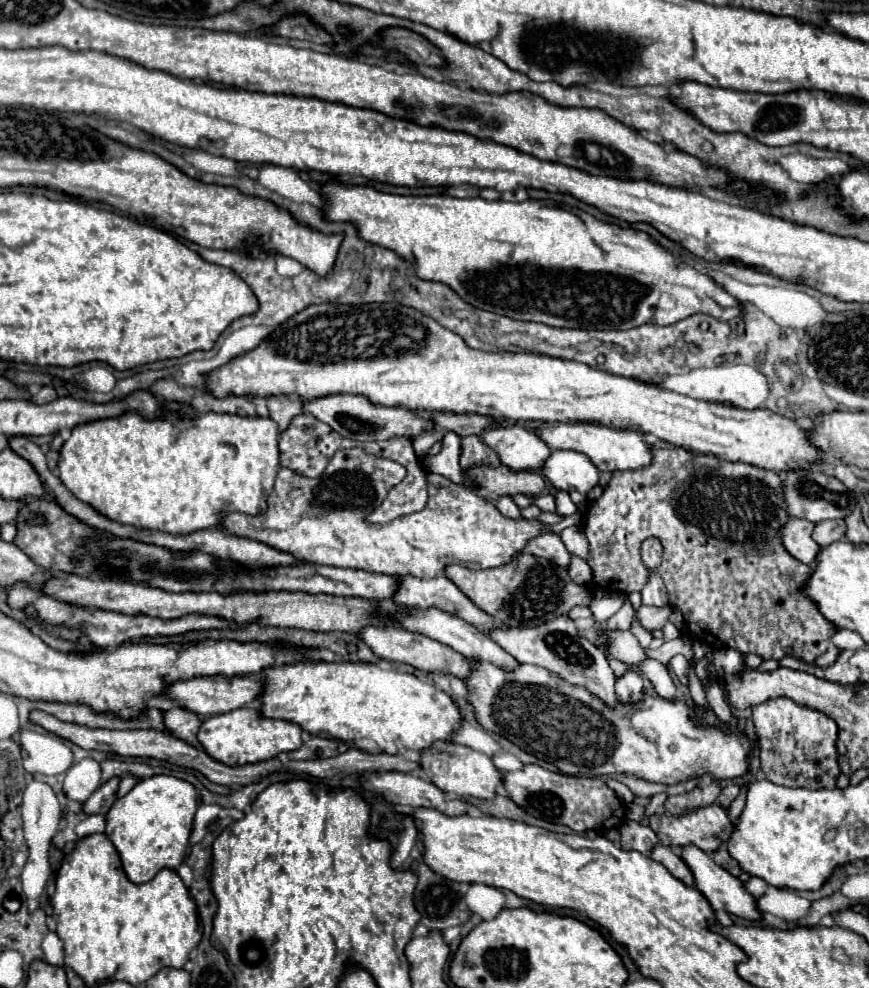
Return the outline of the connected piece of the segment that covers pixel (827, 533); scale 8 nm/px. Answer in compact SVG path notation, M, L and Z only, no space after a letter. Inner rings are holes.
M824 520L824 522L816 524L812 538L824 548L824 546L830 546L830 544L842 540L844 534L846 534L846 522L844 520Z

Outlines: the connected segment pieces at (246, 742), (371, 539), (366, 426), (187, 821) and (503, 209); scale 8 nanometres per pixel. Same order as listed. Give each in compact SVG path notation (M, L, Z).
M238 708L226 714L208 716L198 732L198 740L204 746L206 754L214 760L228 764L228 766L244 766L244 764L256 764L274 758L280 752L290 752L300 748L302 728L288 720L272 720L262 716L256 708Z
M360 448L340 450L334 454L330 464L326 466L326 472L318 478L306 478L292 472L290 468L280 468L274 490L268 496L268 510L260 516L244 516L240 512L232 512L230 516L224 518L222 526L224 530L236 536L246 536L246 538L264 542L276 550L290 552L302 562L326 564L326 566L338 566L338 568L358 568L366 572L376 572L376 574L394 574L394 576L410 574L418 578L436 578L444 574L444 568L448 564L466 566L470 570L504 566L518 552L524 552L526 544L532 538L548 532L540 520L504 518L492 502L486 502L476 492L460 484L454 484L452 480L434 472L426 474L428 502L424 510L414 512L410 516L400 516L388 524L368 522L366 516L372 514L382 504L382 498L386 498L388 492L396 484L400 484L404 476L406 476L406 470L398 462L370 456Z
M336 394L318 398L312 402L304 402L304 410L312 412L320 422L326 422L342 434L344 438L352 438L358 442L366 440L392 440L392 438L408 438L414 440L424 432L434 430L434 422L430 418L424 418L420 412L406 410L406 408L388 408L388 406L374 406L364 396L350 396L350 394Z
M168 774L142 778L126 796L114 802L114 806L106 814L104 832L116 846L122 868L132 882L148 882L162 868L176 870L184 862L196 810L196 788L190 782Z
M330 182L322 188L324 198L328 200L328 206L324 208L324 214L328 220L334 222L354 222L360 230L360 238L364 238L366 242L384 246L394 250L396 254L400 254L406 260L416 260L416 274L422 280L434 280L434 282L444 282L448 286L452 286L452 290L456 290L460 294L460 298L464 298L468 304L482 308L482 310L492 310L496 314L504 314L516 320L530 320L530 322L542 322L548 326L558 326L558 328L586 328L586 330L628 330L632 326L640 326L646 322L652 324L674 324L680 322L688 316L694 314L708 314L716 320L728 322L734 320L742 314L742 304L736 296L732 296L724 286L716 284L714 278L710 274L702 274L698 270L694 270L692 266L680 262L674 252L666 250L662 244L658 244L652 236L648 236L646 232L634 230L630 226L620 228L614 222L602 222L598 218L594 218L592 214L584 212L584 210L564 210L564 208L548 208L548 206L534 206L534 200L526 200L526 202L506 202L506 200L484 200L484 198L452 198L452 196L444 196L444 194L434 194L434 196L398 196L398 194L386 194L386 192L378 192L372 186L346 186L340 182Z

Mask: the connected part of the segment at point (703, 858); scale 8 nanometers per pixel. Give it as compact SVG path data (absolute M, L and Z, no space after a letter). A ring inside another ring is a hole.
M684 846L680 850L680 856L688 864L688 868L692 870L692 874L696 878L696 888L706 896L706 900L710 902L710 906L716 912L726 910L728 914L734 914L734 916L740 916L740 918L746 918L746 920L762 920L762 912L756 904L756 898L744 888L740 878L736 878L730 872L726 872L724 868L720 868L706 852L702 852L696 846Z

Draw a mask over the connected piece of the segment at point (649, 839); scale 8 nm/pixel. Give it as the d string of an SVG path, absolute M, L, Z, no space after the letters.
M626 820L620 828L620 834L622 834L620 846L624 850L636 850L646 856L658 844L658 836L654 834L654 830L650 826L642 826L640 822L634 822L634 820Z

